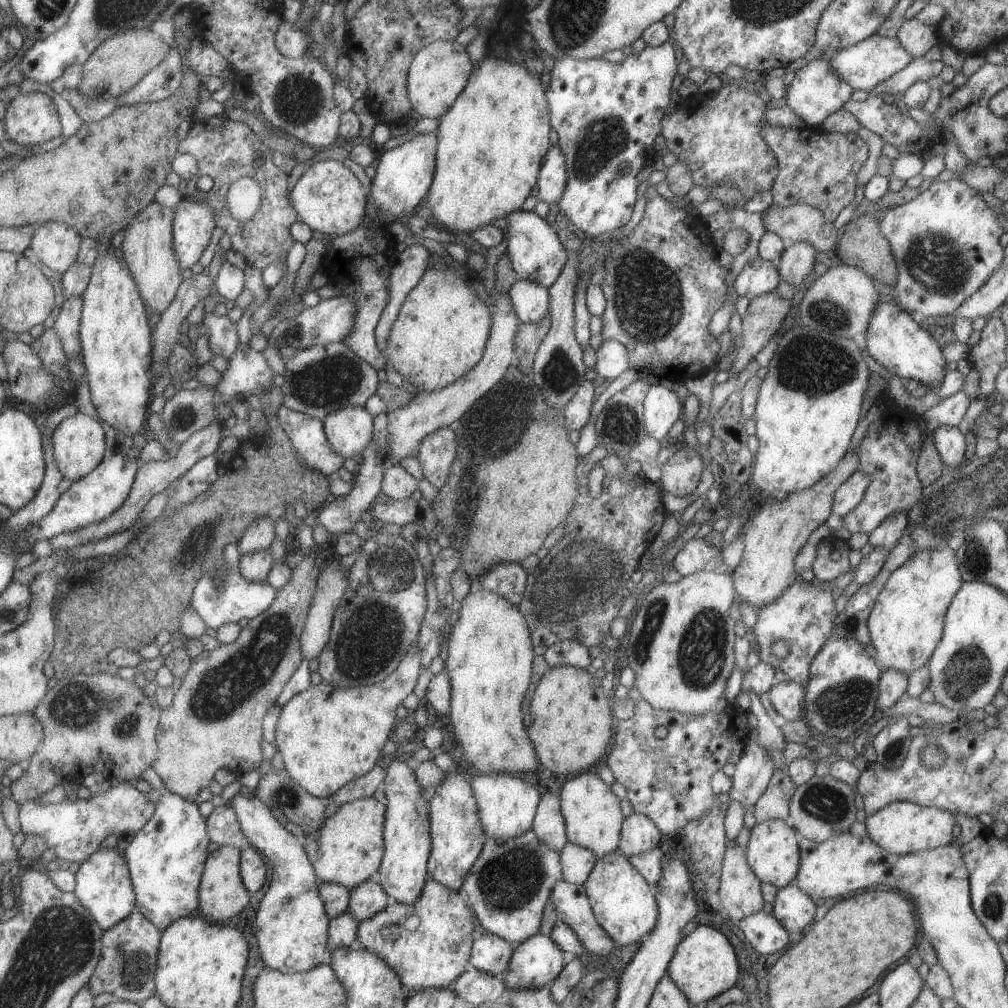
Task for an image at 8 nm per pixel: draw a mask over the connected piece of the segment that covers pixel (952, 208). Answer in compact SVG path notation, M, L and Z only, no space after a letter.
M954 178L948 182L935 179L914 200L888 208L888 213L879 221L879 227L888 239L897 266L897 298L891 300L890 296L880 295L879 300L896 303L910 314L914 312L917 319L933 318L939 321L948 317L985 284L1005 255L1005 248L1000 244L1000 236L1004 231L995 210L988 206L979 191L962 179Z

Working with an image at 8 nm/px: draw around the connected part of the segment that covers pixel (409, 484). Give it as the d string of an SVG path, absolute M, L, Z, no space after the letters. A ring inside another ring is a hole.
M392 465L383 474L382 498L392 501L410 498L418 489L418 482L419 480L408 473L401 465Z

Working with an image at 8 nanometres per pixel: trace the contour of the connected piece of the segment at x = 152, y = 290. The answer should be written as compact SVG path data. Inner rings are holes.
M154 200L130 221L121 243L124 264L128 267L146 308L162 314L171 304L182 284L181 266L173 247L173 220L175 209L162 206Z

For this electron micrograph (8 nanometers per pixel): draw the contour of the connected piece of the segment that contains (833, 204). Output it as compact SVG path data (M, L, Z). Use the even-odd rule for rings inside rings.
M764 123L762 132L764 140L773 150L778 161L778 174L774 179L773 202L787 207L798 203L806 203L820 209L828 222L833 223L843 208L856 198L856 173L864 166L869 156L867 142L858 133L833 133L824 131L821 126L811 128L785 127Z

